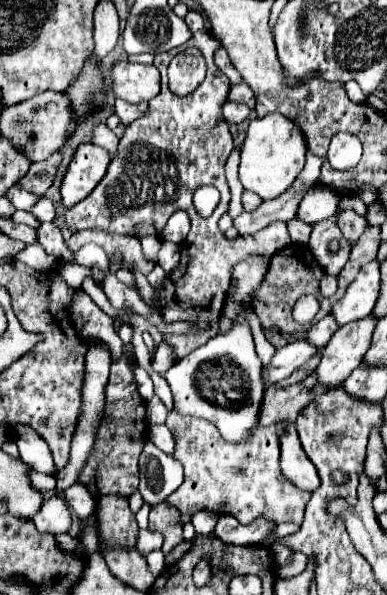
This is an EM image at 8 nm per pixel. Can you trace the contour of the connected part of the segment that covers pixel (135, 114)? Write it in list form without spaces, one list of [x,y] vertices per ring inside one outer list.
[[[115,98],[115,104],[113,104],[113,112],[119,116],[121,124],[131,124],[133,120],[145,116],[147,110],[149,110],[149,104],[145,104],[145,102],[141,102],[139,106],[131,106],[131,104],[123,102],[121,98]]]

